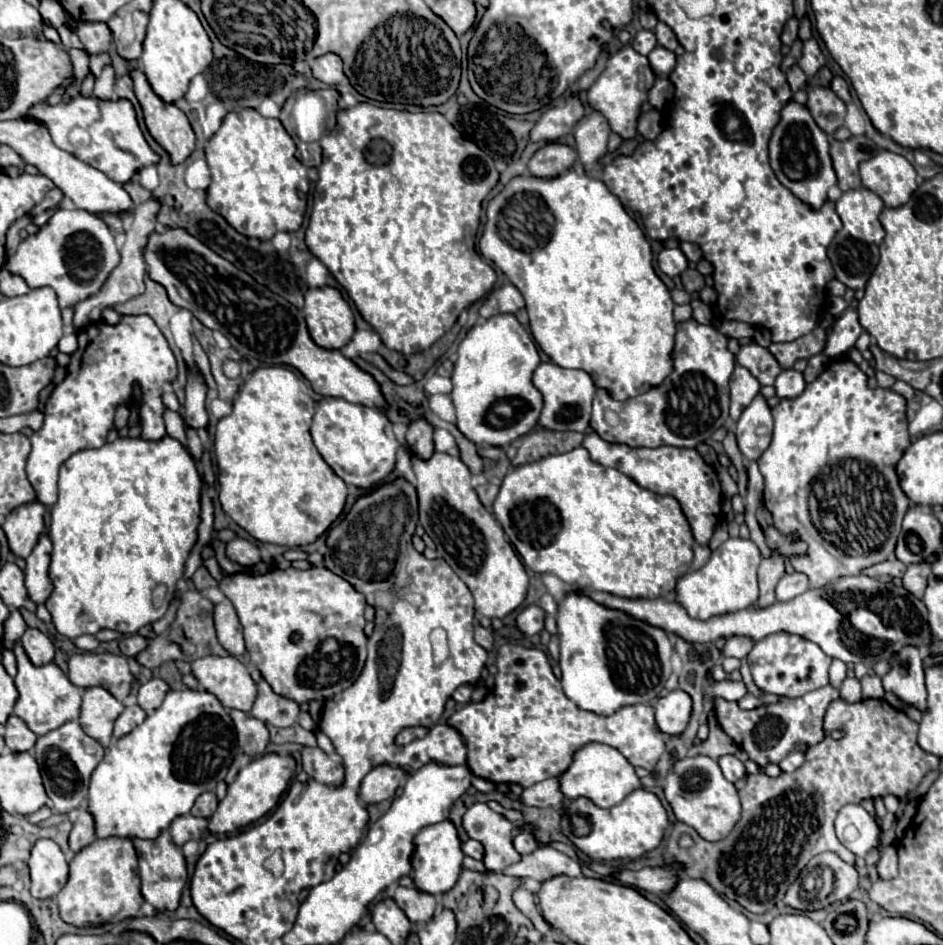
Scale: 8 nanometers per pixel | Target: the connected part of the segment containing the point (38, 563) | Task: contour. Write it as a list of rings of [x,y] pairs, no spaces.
[[[42,533],[34,551],[26,559],[26,589],[34,603],[44,603],[52,591],[52,583],[48,579],[52,541],[48,533]]]

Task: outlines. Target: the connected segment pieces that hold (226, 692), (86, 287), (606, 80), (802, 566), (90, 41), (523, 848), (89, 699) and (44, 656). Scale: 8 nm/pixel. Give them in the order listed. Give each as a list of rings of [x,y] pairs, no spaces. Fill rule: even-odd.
[[[232,655],[228,657],[202,657],[192,661],[192,675],[200,681],[202,689],[216,695],[226,709],[250,711],[256,699],[256,683],[248,669]]]
[[[58,209],[38,233],[28,235],[18,245],[18,251],[6,259],[4,269],[20,275],[30,289],[52,287],[58,295],[60,309],[66,309],[98,293],[118,263],[120,255],[114,237],[98,215],[80,209]]]
[[[630,45],[622,47],[618,53],[610,57],[604,73],[588,89],[588,105],[608,119],[610,129],[614,133],[618,133],[622,139],[630,139],[636,135],[640,107],[646,101],[648,91],[654,85],[654,81],[656,81],[656,75],[648,57],[636,53]]]
[[[848,357],[846,359],[838,359],[832,361],[812,383],[806,385],[804,393],[794,397],[794,399],[782,399],[774,409],[774,435],[772,435],[772,443],[770,447],[762,453],[762,457],[758,459],[758,467],[764,475],[764,505],[766,509],[772,513],[774,517],[774,525],[786,533],[786,531],[798,531],[802,535],[802,539],[808,541],[808,555],[806,557],[794,557],[790,559],[792,567],[804,575],[808,575],[810,579],[810,587],[824,587],[828,581],[834,581],[842,575],[856,575],[860,573],[864,567],[870,567],[874,563],[884,561],[888,555],[894,553],[894,545],[898,539],[898,531],[900,531],[900,523],[902,523],[902,515],[906,513],[906,507],[910,505],[910,499],[904,495],[904,491],[898,485],[898,475],[896,475],[896,463],[898,459],[904,455],[906,447],[910,445],[910,433],[908,433],[908,421],[906,421],[906,399],[898,393],[894,393],[892,389],[870,389],[868,387],[868,379],[866,375],[860,371],[858,365],[854,365]]]
[[[80,23],[78,25],[78,37],[90,55],[108,53],[110,39],[112,39],[106,23]]]
[[[526,825],[524,831],[518,835],[518,839],[514,839],[514,847],[516,847],[516,851],[518,851],[520,855],[532,853],[532,851],[538,847],[538,843],[536,843],[536,839],[534,839],[534,835],[532,835],[532,829],[530,829],[528,825]]]
[[[90,687],[84,689],[82,695],[80,725],[92,739],[108,747],[112,741],[114,721],[122,711],[124,705],[112,693],[108,693],[104,687]]]
[[[28,629],[24,635],[22,635],[22,645],[24,645],[24,651],[28,655],[28,659],[36,665],[36,667],[42,667],[42,665],[48,665],[54,661],[54,645],[52,641],[40,633],[38,629]]]

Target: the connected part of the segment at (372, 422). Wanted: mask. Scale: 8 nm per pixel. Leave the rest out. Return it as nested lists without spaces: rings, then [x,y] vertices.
[[[324,397],[316,407],[310,433],[322,459],[348,485],[368,491],[384,481],[394,469],[400,443],[394,437],[394,425],[378,409],[354,405],[336,397]]]

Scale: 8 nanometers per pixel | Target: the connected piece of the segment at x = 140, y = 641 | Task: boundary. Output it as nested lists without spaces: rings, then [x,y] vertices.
[[[128,635],[124,639],[120,639],[120,653],[126,657],[134,657],[138,655],[142,649],[146,649],[148,641],[140,635]]]

